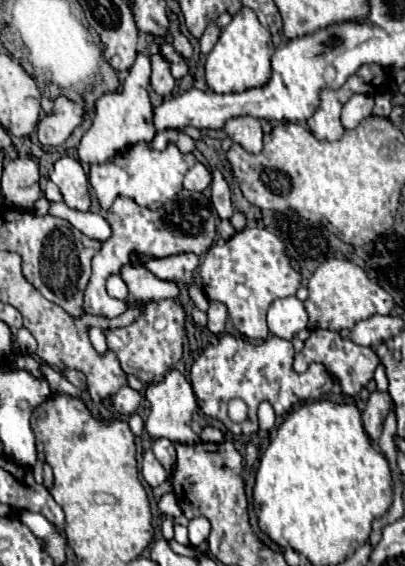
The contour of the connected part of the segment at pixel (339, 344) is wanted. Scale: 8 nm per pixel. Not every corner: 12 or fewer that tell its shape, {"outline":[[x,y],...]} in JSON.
{"outline":[[312,330],[294,356],[294,372],[312,362],[358,394],[380,364],[372,348]]}

